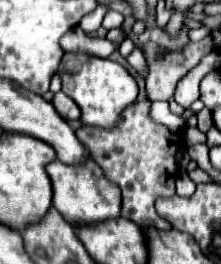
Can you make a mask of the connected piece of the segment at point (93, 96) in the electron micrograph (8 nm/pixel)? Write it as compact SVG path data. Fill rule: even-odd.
M64 53L58 75L62 79L62 91L76 101L76 105L82 111L82 123L86 125L100 125L100 127L110 127L112 123L118 121L120 113L136 101L138 95L138 85L134 77L120 65L110 59L100 59L92 57L86 53Z

